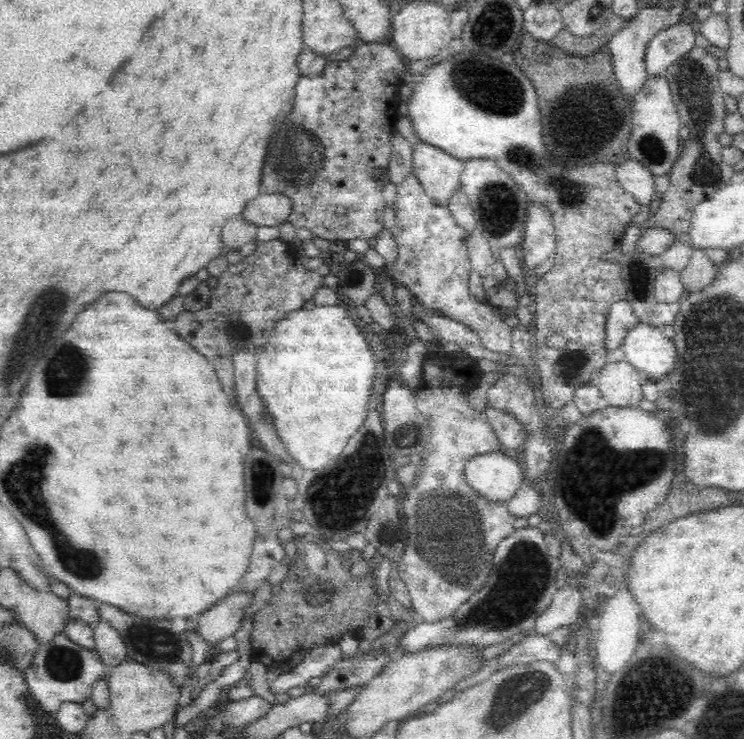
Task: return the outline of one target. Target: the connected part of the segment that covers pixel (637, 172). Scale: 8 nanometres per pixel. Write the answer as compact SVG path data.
M625 160L614 169L614 178L638 206L646 206L654 199L653 177L643 166L633 160Z

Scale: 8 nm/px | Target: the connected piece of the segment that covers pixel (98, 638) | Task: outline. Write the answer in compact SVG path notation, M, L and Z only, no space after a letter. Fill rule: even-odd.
M98 621L91 631L95 642L94 653L105 668L118 666L126 660L123 640L107 622Z

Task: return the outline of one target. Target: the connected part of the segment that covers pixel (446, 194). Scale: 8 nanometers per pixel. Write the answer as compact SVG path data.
M414 141L413 173L434 206L447 208L452 196L461 190L463 168L462 160Z

